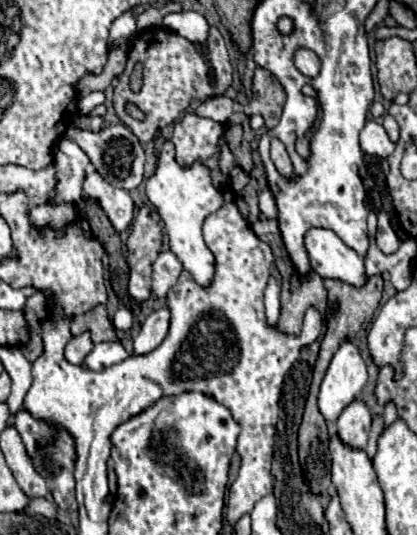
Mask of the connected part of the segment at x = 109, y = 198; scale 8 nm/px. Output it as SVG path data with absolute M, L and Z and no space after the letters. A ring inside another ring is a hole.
M90 172L84 180L84 194L88 198L94 198L102 206L118 232L126 232L130 228L136 206L126 190L114 188L98 172Z

